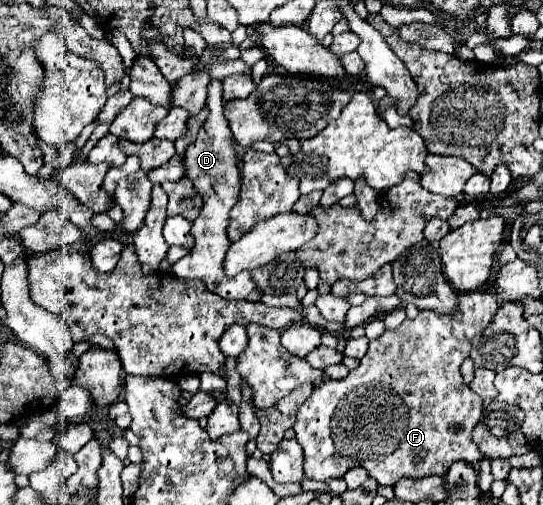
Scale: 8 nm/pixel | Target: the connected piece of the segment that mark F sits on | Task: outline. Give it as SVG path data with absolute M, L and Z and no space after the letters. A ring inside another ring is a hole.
M488 291L460 293L460 307L458 307L456 315L436 315L434 311L420 311L416 319L404 319L404 323L400 327L396 327L392 331L386 329L378 339L370 341L368 353L360 361L360 367L350 371L348 377L338 379L338 381L328 379L328 383L326 381L320 383L314 389L314 393L306 399L306 403L300 407L300 411L296 415L296 425L294 425L296 441L304 449L304 479L326 483L330 479L344 477L346 471L360 465L360 467L370 469L370 477L374 477L380 485L394 485L396 479L400 479L400 477L422 479L422 477L428 477L428 475L444 475L444 471L458 459L464 459L468 463L478 463L480 459L484 459L484 455L480 455L476 443L472 441L472 429L476 427L476 423L480 421L480 415L482 415L482 399L478 395L474 395L474 391L464 383L462 373L460 373L460 365L472 351L472 339L476 335L480 335L492 323L496 311L498 311L498 299L492 293L488 293Z

